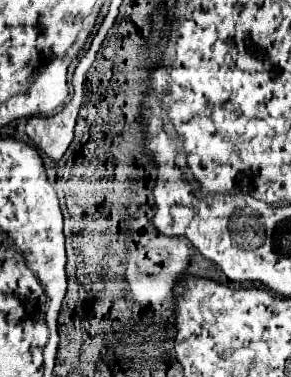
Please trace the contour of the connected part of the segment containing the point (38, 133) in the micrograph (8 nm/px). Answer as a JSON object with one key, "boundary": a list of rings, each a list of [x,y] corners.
{"boundary":[[[79,65],[75,67],[75,73],[73,73],[73,97],[65,105],[65,109],[59,115],[55,113],[51,117],[31,117],[27,121],[27,129],[25,129],[29,139],[47,157],[51,157],[55,161],[59,161],[63,157],[69,143],[73,141],[75,119],[77,119],[77,113],[79,113],[79,107],[81,107],[81,101],[85,95],[85,91],[83,91],[85,81],[79,81],[79,85],[75,85],[75,77],[79,77]]]}

